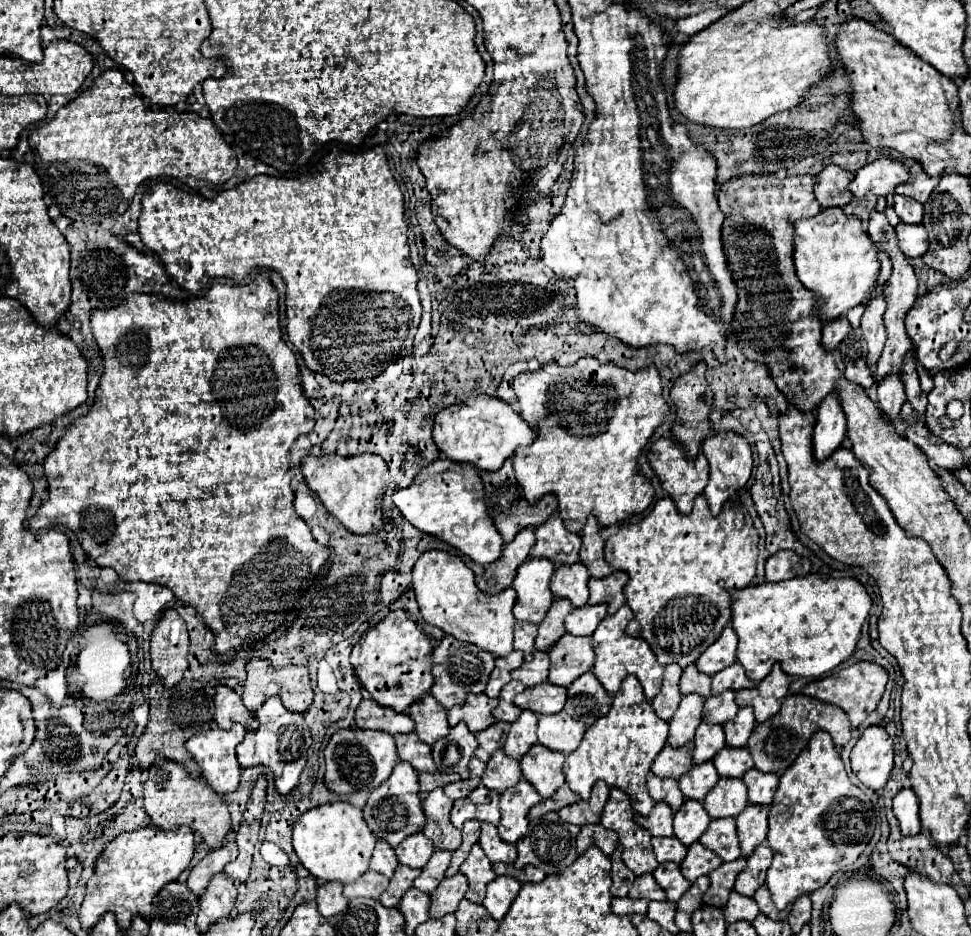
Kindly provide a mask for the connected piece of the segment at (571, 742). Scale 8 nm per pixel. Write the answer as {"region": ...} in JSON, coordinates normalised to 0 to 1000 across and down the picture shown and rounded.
{"region":[[[576,761],[572,765],[555,765],[553,786],[557,797],[572,803],[588,806],[600,791],[602,780],[605,778],[600,776],[600,771],[594,771],[582,761]]]}

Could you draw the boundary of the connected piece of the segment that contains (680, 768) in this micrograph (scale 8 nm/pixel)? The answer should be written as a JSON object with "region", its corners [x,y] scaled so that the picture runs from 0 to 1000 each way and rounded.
{"region":[[[712,795],[703,797],[703,799],[691,799],[691,797],[685,797],[673,818],[670,818],[670,825],[679,831],[701,831],[703,827],[708,827],[714,818],[714,812],[712,812]]]}

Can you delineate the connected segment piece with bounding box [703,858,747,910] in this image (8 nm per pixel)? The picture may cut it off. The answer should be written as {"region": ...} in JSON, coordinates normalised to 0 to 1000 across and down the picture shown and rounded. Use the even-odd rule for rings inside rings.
{"region":[[[759,917],[755,921],[747,921],[743,923],[738,929],[734,929],[730,934],[730,940],[732,940],[732,947],[730,951],[726,953],[724,957],[724,964],[728,968],[736,968],[736,970],[743,970],[749,966],[749,959],[751,955],[755,953],[755,944],[757,944],[757,938],[759,934],[769,925],[769,919],[767,917]]]}

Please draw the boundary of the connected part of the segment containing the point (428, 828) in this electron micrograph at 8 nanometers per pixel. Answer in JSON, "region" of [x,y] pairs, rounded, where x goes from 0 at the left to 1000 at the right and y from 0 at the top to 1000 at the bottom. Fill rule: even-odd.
{"region":[[[448,842],[436,857],[436,868],[440,874],[436,891],[448,900],[450,908],[467,910],[475,902],[475,887],[471,887],[462,876],[464,863],[467,855],[456,848],[456,842]]]}

